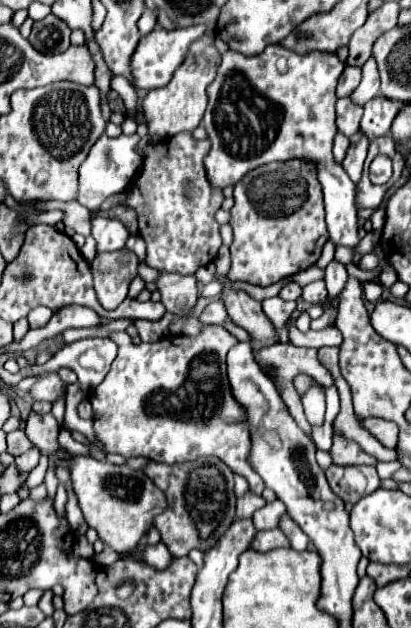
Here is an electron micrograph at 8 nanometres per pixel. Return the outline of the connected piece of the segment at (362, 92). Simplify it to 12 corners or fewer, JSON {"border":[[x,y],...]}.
{"border":[[370,57],[362,67],[362,81],[350,101],[362,107],[380,91],[376,61]]}

